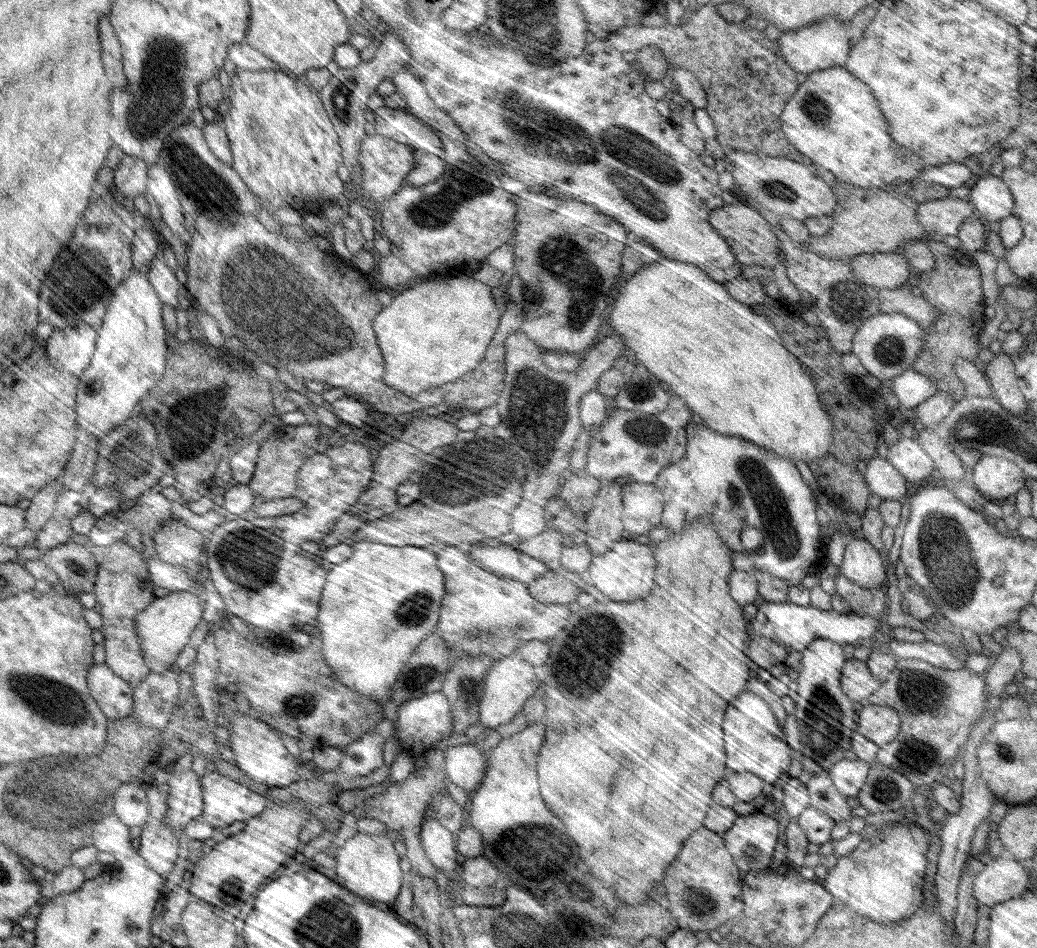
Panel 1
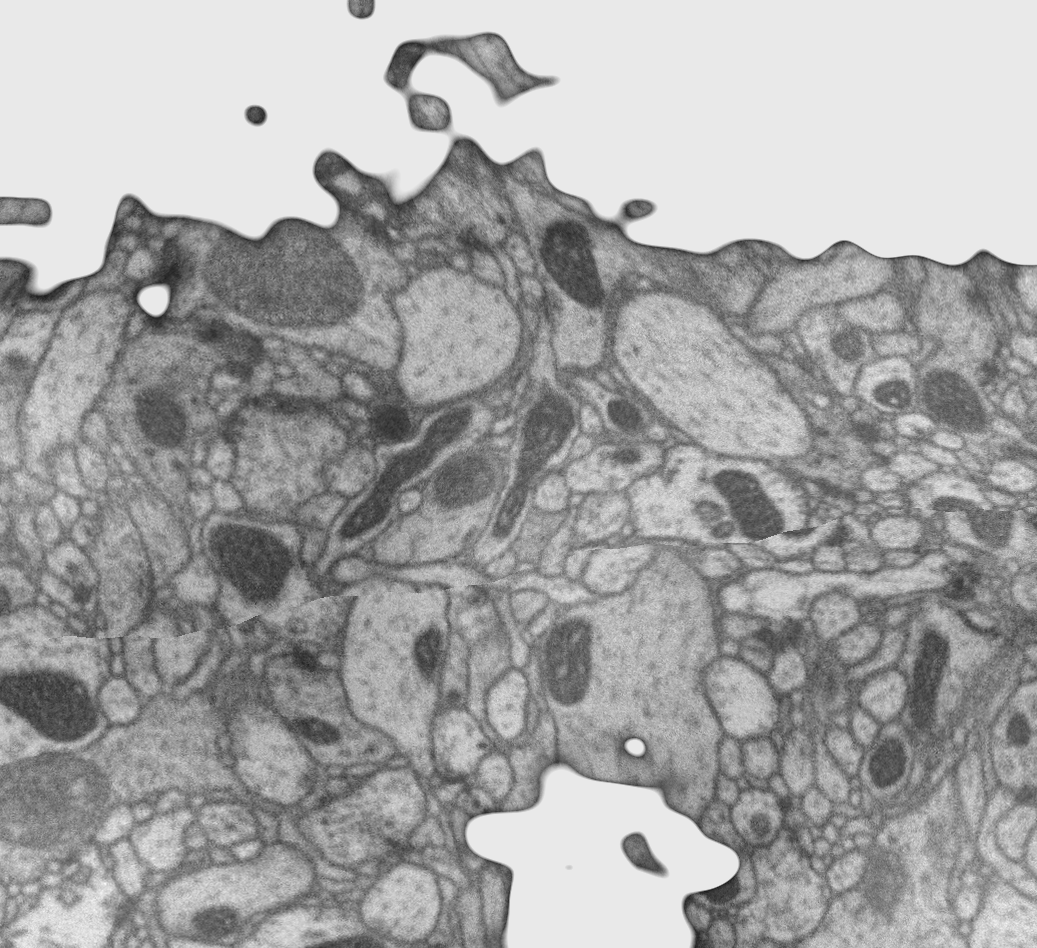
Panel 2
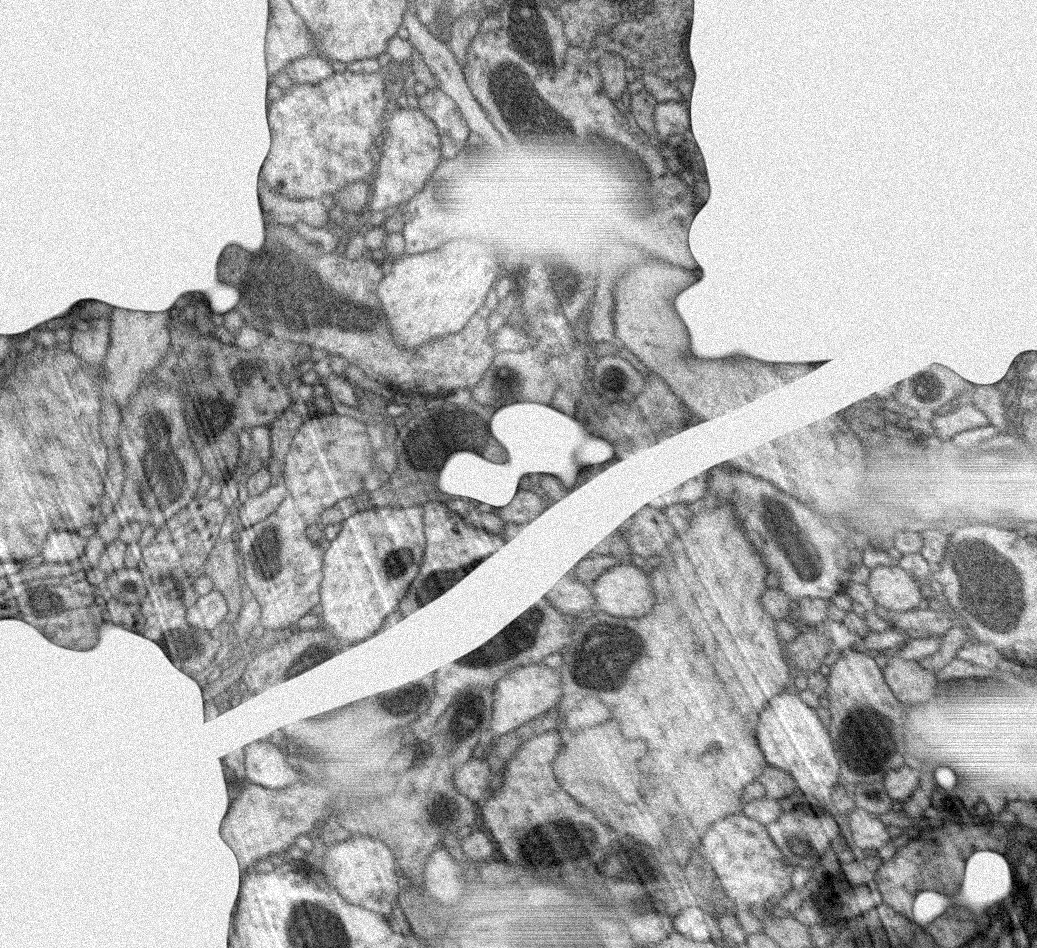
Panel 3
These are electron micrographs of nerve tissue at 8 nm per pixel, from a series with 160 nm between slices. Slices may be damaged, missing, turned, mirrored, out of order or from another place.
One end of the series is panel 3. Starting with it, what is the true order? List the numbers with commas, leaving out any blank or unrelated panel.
3, 1, 2

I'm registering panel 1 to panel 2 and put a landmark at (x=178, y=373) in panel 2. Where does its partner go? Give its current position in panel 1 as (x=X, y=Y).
(x=204, y=399)

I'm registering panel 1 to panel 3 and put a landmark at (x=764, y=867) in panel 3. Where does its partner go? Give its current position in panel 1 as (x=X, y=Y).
(x=719, y=887)

